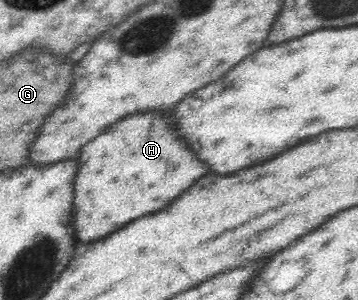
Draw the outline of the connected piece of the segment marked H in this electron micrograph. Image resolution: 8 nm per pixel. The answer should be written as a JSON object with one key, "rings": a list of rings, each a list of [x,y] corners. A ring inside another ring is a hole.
{"rings":[[[161,112],[125,117],[109,126],[107,133],[85,143],[76,159],[73,227],[81,243],[99,241],[133,219],[161,211],[207,171],[207,165],[203,165],[193,151],[187,151],[183,141],[171,129],[169,115]],[[151,185],[161,185],[163,189],[145,189]]]}

